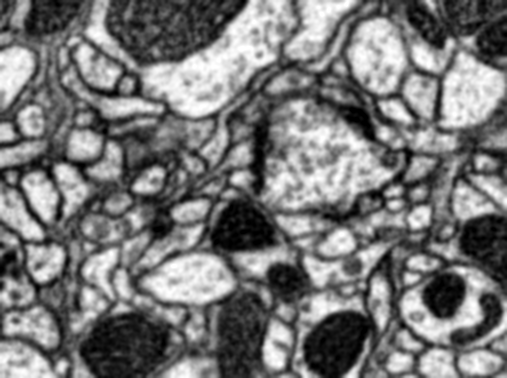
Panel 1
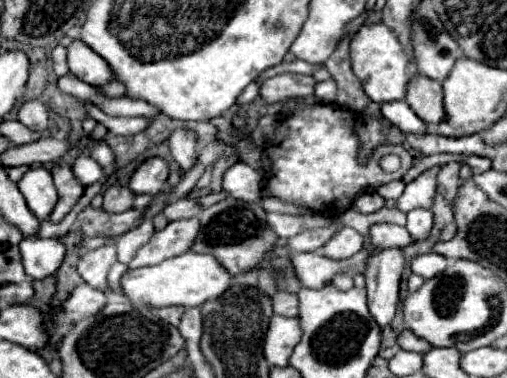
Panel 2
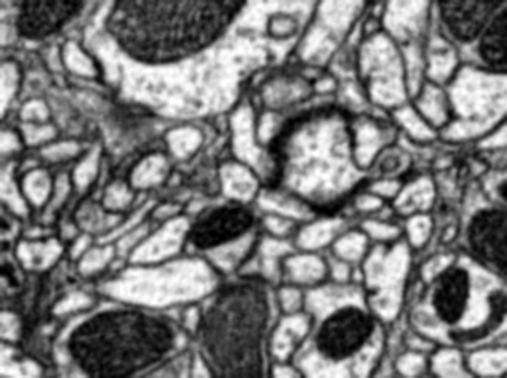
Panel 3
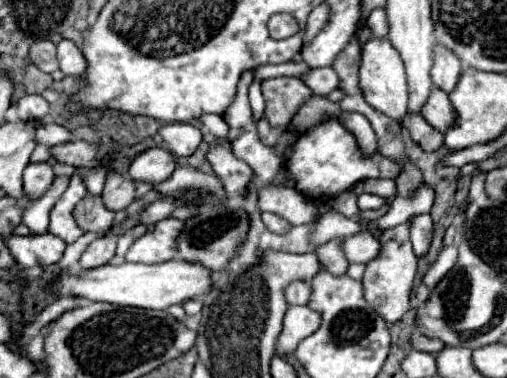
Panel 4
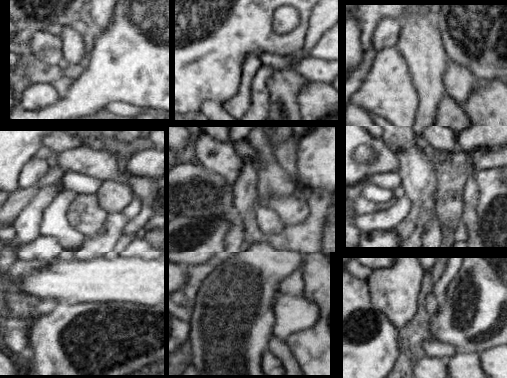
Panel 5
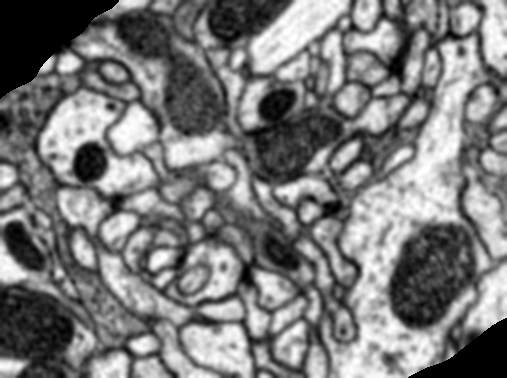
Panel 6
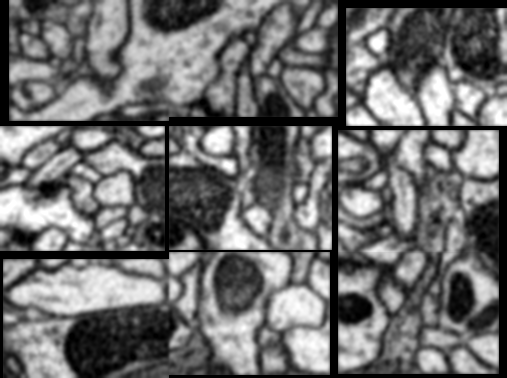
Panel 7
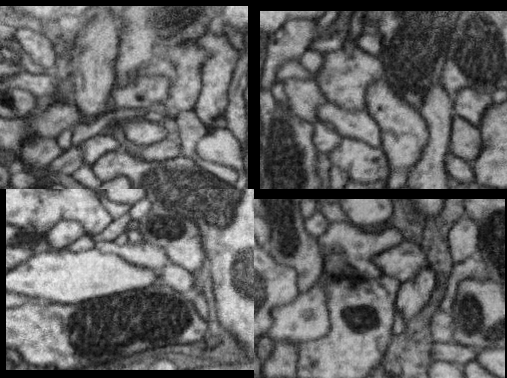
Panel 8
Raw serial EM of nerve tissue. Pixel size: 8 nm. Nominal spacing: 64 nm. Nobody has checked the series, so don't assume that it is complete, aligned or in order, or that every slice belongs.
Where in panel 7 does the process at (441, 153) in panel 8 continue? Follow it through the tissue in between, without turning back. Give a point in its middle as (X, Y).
(434, 92)

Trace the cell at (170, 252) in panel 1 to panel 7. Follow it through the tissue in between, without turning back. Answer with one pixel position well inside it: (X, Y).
(146, 264)

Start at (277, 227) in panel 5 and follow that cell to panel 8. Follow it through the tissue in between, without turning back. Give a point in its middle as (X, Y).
(259, 227)

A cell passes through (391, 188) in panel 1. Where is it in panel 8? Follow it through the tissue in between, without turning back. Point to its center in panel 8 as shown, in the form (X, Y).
(403, 132)

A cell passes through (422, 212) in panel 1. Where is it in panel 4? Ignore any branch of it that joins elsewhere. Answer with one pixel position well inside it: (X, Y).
(421, 226)

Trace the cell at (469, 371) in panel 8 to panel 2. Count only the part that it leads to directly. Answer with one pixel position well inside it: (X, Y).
(442, 365)

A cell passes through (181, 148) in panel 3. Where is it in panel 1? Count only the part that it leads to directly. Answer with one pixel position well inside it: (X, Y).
(195, 165)

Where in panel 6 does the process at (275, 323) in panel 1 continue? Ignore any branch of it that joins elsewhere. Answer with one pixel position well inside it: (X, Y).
(136, 127)

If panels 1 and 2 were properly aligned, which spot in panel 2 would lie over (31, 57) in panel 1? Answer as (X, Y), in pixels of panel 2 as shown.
(31, 57)

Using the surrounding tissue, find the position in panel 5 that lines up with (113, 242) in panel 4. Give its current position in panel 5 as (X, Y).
(108, 246)

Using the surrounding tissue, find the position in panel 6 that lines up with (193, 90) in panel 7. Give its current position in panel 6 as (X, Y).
(358, 217)

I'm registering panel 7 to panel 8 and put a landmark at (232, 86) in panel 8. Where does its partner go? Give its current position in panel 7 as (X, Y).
(237, 72)

